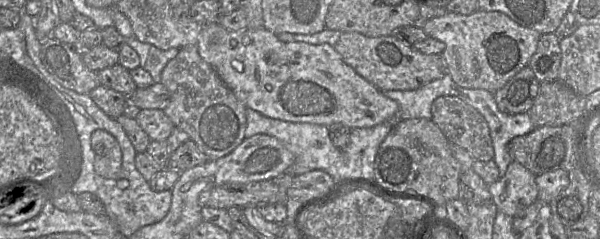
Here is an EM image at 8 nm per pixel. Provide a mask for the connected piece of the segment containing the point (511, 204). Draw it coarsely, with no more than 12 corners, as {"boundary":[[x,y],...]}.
{"boundary":[[515,160],[489,185],[511,217],[538,200],[536,176]]}

